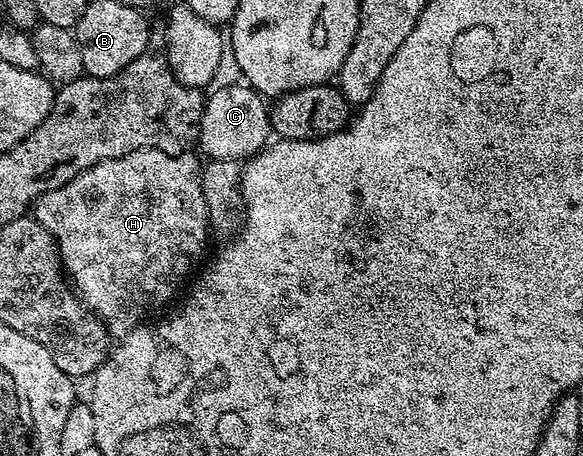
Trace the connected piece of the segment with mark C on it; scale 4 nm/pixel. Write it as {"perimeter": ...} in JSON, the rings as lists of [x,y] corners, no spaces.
{"perimeter":[[[239,83],[224,84],[221,88],[213,87],[207,93],[198,148],[208,160],[244,162],[267,148],[273,139],[272,117],[265,97],[256,89],[249,88],[247,83]]]}

